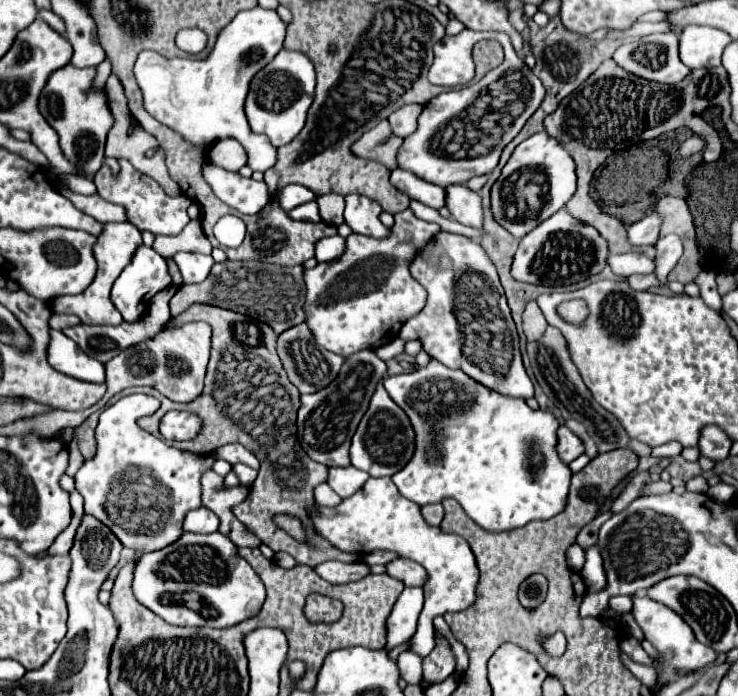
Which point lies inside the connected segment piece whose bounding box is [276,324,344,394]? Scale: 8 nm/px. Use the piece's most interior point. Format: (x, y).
(310, 368)

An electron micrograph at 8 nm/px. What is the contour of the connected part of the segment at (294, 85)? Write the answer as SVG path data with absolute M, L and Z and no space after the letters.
M280 50L280 54L268 66L264 66L250 84L244 110L252 132L266 134L276 148L288 144L294 136L300 134L304 126L306 112L314 100L314 86L316 74L312 62L300 52Z

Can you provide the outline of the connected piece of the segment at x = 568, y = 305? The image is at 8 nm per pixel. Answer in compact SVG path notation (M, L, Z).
M582 300L564 302L564 304L560 304L558 312L560 312L560 316L564 316L566 320L570 320L574 324L580 324L588 316L588 308L586 308L586 304Z

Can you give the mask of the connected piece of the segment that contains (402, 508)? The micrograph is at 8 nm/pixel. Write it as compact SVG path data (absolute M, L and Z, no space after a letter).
M368 478L364 488L358 494L342 500L338 506L328 508L318 502L310 506L310 518L314 530L326 538L334 548L342 552L354 552L360 558L376 550L396 552L402 558L410 558L426 568L428 580L424 588L424 608L418 618L418 630L410 638L410 652L426 658L434 648L434 630L432 620L444 612L466 610L476 600L476 582L478 568L470 544L462 536L446 534L440 528L430 526L420 514L420 506L412 500L406 500L392 478Z

